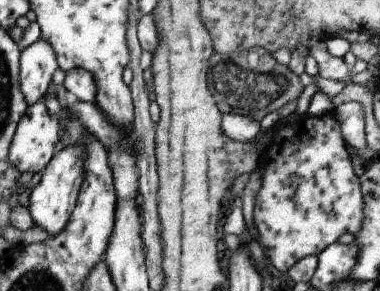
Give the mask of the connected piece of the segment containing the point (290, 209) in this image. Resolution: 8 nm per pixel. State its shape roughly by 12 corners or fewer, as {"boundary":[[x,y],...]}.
{"boundary":[[332,112],[279,121],[252,223],[287,273],[360,229]]}

